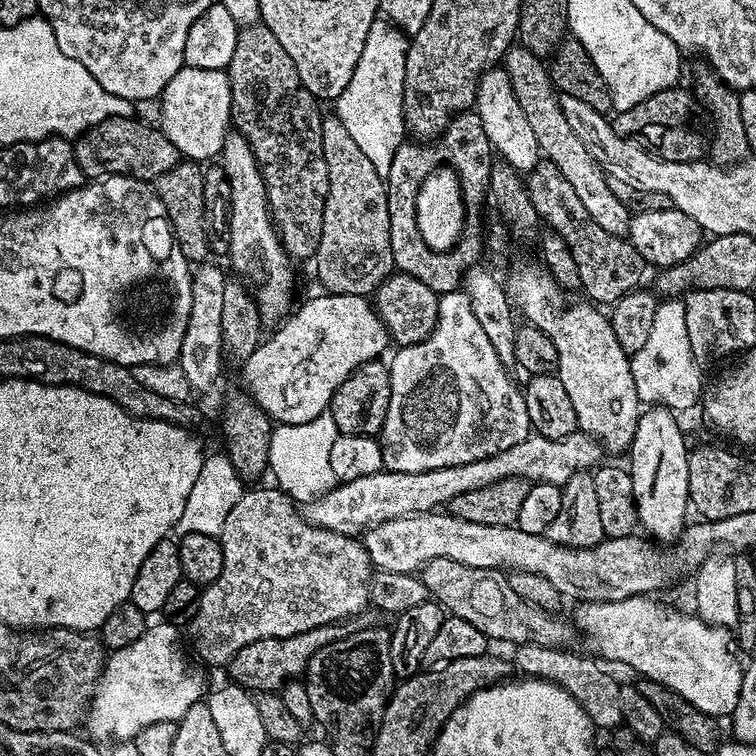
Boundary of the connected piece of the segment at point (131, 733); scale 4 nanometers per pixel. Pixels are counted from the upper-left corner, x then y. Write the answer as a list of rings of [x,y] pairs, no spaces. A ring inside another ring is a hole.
[[[171,622],[163,623],[145,627],[138,642],[115,649],[107,657],[86,717],[87,735],[93,741],[135,741],[138,730],[146,730],[150,722],[179,722],[190,706],[205,699],[204,676],[188,664],[180,649],[181,629]]]

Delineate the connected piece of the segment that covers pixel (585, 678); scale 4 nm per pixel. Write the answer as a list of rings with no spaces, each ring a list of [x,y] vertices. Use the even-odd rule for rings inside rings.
[[[522,644],[511,649],[510,664],[517,673],[537,680],[551,680],[562,690],[569,692],[586,710],[597,729],[615,730],[622,724],[622,706],[620,705],[620,684],[607,672],[603,663],[597,662],[591,655],[578,656],[573,650],[538,646],[537,644]]]

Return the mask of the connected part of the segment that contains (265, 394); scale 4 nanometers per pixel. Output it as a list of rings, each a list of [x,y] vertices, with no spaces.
[[[319,294],[313,300],[308,300],[301,306],[300,310],[295,314],[289,315],[275,329],[276,332],[272,337],[261,339],[259,346],[254,350],[254,354],[250,354],[248,360],[243,361],[242,368],[244,368],[244,384],[252,400],[258,405],[262,406],[262,410],[266,410],[266,414],[276,424],[301,424],[302,422],[310,422],[314,418],[325,415],[329,411],[334,394],[338,390],[338,386],[342,386],[342,382],[346,382],[346,378],[350,378],[350,374],[354,374],[354,370],[358,370],[358,366],[362,366],[366,362],[383,357],[384,351],[390,347],[390,337],[387,327],[384,325],[382,318],[376,312],[373,301],[366,296],[334,296],[331,294]]]

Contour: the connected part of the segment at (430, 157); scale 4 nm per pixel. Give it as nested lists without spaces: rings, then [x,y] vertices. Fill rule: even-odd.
[[[474,110],[460,112],[455,116],[448,124],[448,129],[440,133],[435,143],[405,142],[396,147],[394,162],[390,162],[390,174],[386,178],[386,183],[388,185],[388,205],[390,206],[390,250],[396,263],[395,271],[397,273],[418,278],[423,285],[430,286],[431,290],[439,294],[455,292],[463,285],[464,273],[470,268],[477,267],[481,263],[480,255],[486,252],[486,224],[485,221],[480,221],[480,215],[484,212],[484,199],[486,202],[490,196],[488,187],[490,186],[490,170],[493,159],[492,143],[490,138],[486,138],[486,130],[482,130],[482,118],[478,118],[478,114]],[[445,162],[455,168],[457,176],[460,177],[460,189],[464,195],[466,215],[464,217],[464,234],[459,242],[447,252],[439,252],[426,244],[418,230],[416,199],[418,198],[418,190],[422,186],[422,182],[426,182],[428,173],[435,172],[437,167]]]

